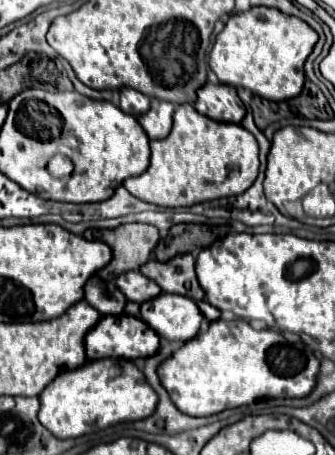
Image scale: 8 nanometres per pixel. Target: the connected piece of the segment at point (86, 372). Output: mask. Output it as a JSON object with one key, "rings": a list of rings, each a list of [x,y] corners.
{"rings":[[[103,358],[85,362],[75,370],[67,370],[55,376],[51,384],[39,394],[39,402],[39,422],[55,438],[77,438],[119,422],[135,422],[151,416],[157,394],[151,390],[135,362]]]}

